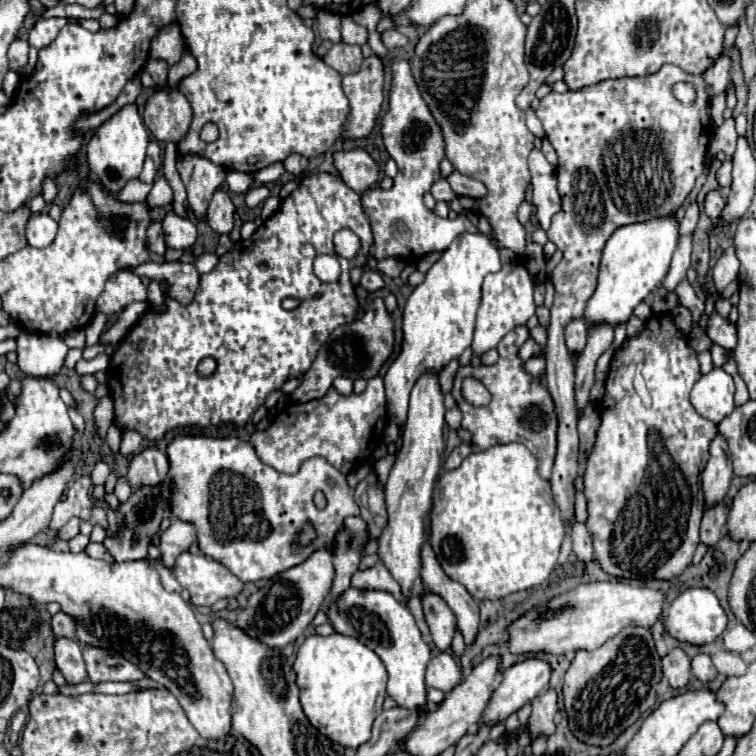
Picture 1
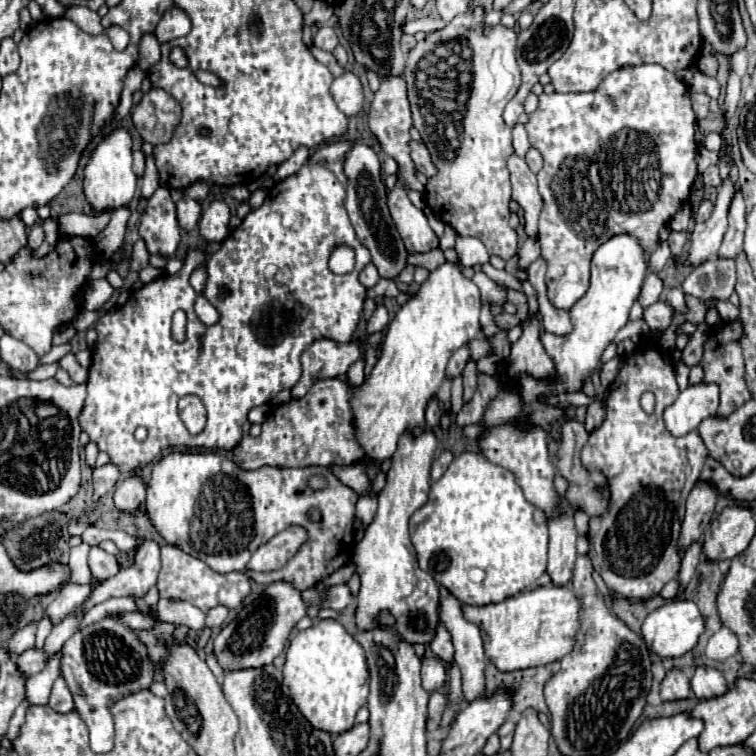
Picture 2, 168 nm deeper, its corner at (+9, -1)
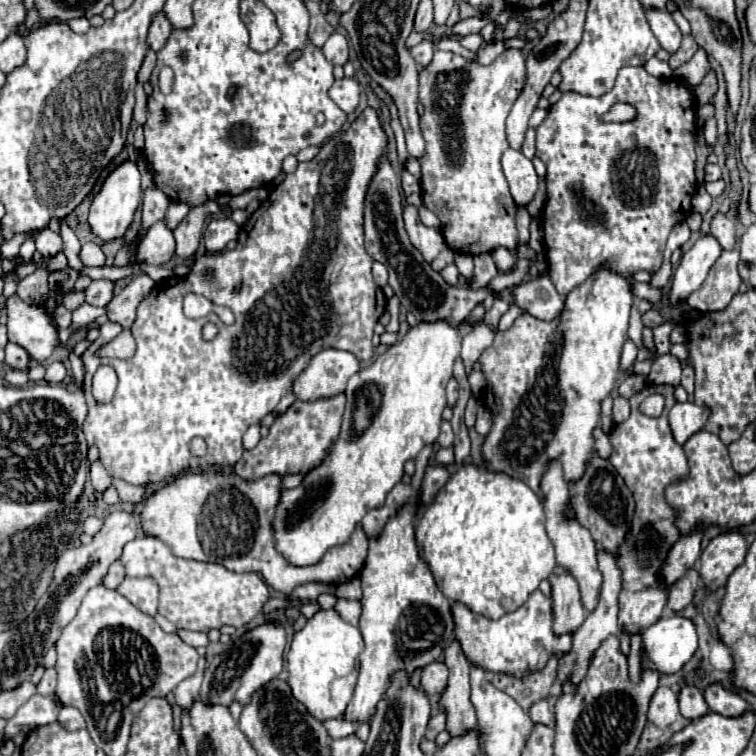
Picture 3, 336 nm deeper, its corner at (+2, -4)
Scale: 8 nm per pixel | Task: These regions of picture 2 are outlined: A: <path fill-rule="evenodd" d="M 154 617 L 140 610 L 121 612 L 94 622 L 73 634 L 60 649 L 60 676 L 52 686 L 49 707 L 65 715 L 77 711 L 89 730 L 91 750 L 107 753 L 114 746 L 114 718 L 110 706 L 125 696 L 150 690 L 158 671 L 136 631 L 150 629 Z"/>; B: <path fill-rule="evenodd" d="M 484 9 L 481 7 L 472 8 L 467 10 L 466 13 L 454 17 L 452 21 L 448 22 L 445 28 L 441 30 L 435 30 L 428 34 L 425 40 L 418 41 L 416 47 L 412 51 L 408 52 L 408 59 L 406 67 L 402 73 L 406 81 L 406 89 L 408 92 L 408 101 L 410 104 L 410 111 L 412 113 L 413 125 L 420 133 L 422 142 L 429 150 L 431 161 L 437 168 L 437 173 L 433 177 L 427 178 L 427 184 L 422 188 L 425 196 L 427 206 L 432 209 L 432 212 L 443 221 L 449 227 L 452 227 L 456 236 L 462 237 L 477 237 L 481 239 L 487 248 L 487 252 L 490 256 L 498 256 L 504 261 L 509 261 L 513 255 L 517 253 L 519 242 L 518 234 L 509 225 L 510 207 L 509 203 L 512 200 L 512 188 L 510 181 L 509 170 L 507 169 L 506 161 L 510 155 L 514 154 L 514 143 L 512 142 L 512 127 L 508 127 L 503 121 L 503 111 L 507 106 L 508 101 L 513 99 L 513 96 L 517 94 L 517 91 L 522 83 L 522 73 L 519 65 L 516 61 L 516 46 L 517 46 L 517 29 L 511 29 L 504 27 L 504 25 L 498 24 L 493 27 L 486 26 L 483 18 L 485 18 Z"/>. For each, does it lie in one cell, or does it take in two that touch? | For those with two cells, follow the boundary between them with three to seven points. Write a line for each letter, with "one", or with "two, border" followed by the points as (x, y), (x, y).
A: two, border (59, 676), (66, 683), (74, 710)
B: one

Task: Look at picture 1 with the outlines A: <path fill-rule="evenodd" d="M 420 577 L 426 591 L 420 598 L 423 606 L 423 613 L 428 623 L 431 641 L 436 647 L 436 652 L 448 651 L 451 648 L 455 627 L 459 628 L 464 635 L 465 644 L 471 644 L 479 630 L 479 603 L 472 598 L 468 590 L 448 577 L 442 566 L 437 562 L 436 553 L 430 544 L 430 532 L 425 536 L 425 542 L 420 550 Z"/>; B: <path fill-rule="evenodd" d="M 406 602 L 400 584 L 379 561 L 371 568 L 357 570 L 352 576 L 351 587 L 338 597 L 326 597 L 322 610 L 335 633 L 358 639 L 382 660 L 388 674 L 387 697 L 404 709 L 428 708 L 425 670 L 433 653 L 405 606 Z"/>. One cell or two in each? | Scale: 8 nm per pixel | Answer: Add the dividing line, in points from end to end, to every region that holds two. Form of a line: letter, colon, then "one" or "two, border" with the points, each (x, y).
A: two, border (426, 590), (437, 593), (444, 600), (454, 615), (456, 625)
B: two, border (351, 587), (383, 589), (391, 593), (404, 605)

